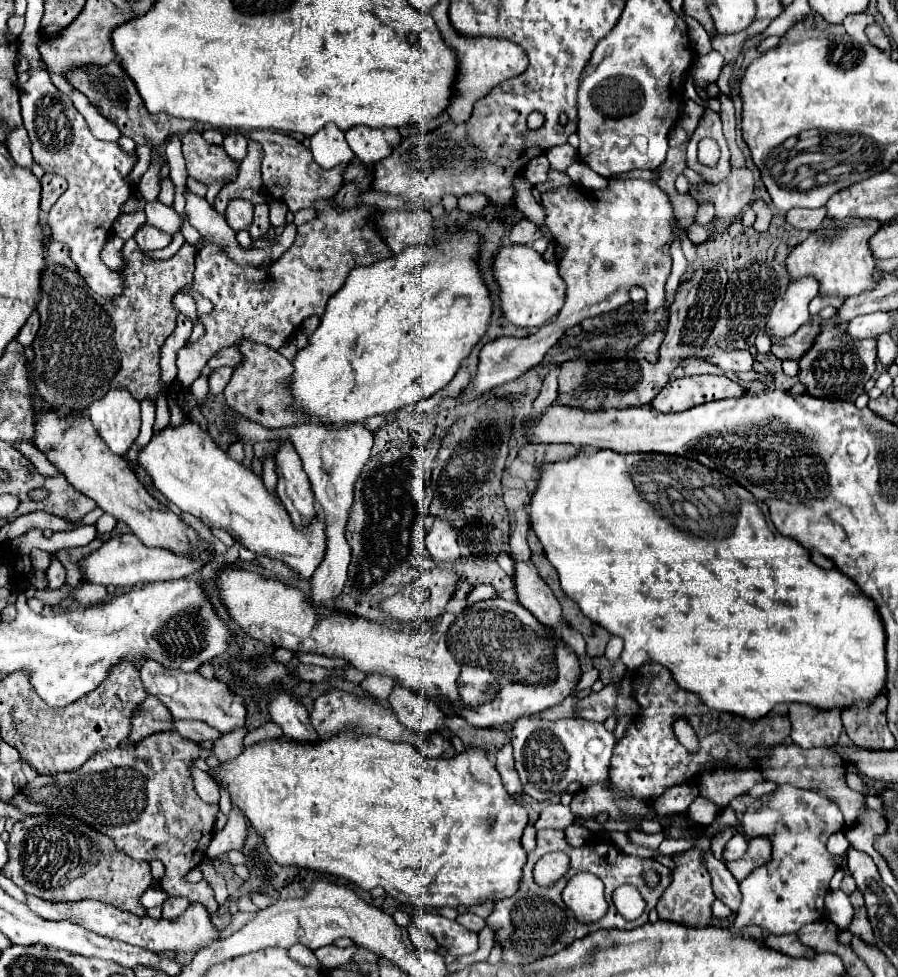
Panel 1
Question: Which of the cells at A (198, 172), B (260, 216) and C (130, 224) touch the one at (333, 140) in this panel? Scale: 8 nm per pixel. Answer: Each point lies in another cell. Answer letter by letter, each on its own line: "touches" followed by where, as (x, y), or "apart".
A: apart
B: apart
C: apart

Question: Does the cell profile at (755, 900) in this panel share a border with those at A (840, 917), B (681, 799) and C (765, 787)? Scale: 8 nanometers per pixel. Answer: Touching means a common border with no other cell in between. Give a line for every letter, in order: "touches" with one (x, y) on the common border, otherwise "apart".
A: touches (824, 903)
B: apart
C: touches (766, 794)

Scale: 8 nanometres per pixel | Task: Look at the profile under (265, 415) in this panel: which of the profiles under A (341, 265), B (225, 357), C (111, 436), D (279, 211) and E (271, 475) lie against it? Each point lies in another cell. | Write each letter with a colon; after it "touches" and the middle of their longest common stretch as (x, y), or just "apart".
A: touches (256, 342)
B: touches (240, 356)
C: apart
D: apart
E: apart

